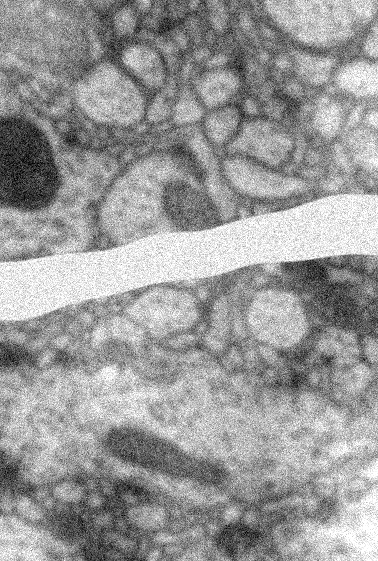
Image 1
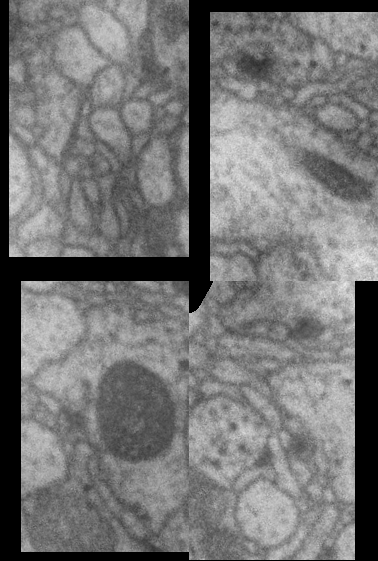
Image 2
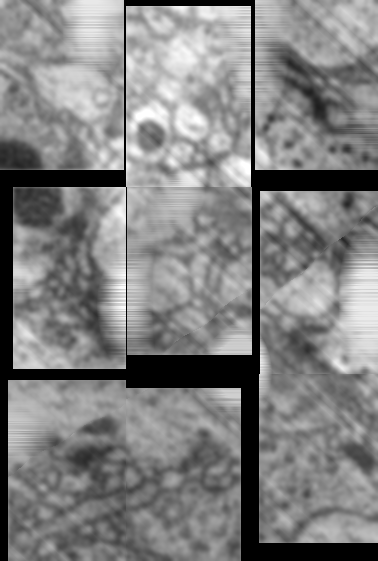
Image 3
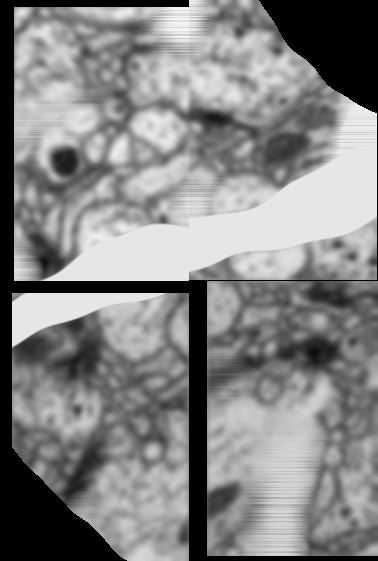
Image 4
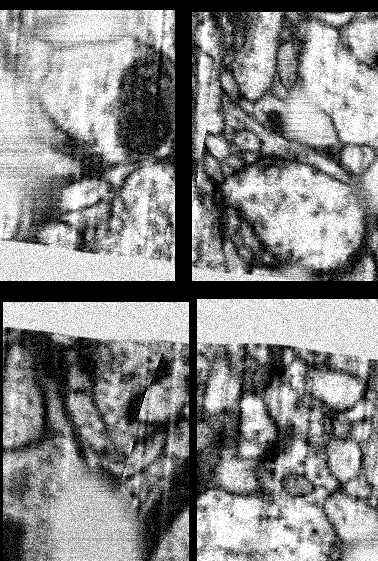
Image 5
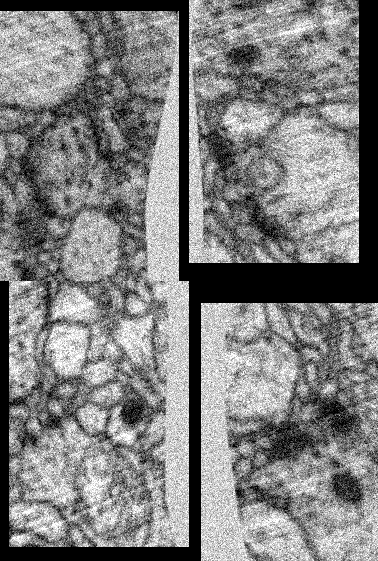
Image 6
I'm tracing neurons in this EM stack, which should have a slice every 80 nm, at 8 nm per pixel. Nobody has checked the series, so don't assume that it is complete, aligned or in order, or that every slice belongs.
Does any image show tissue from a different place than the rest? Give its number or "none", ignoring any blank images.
5

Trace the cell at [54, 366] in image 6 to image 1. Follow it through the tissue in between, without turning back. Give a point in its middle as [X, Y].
[268, 142]

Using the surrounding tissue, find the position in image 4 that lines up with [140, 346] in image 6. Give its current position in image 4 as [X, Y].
[127, 192]

